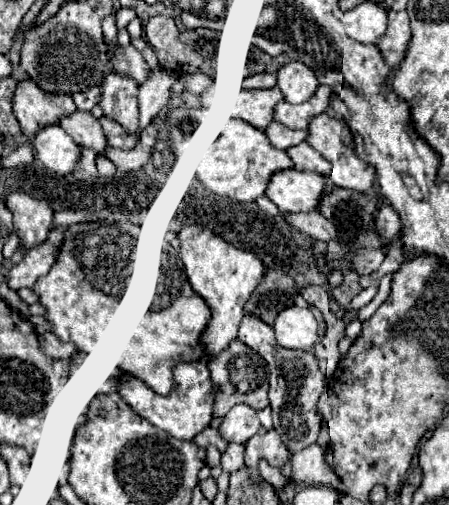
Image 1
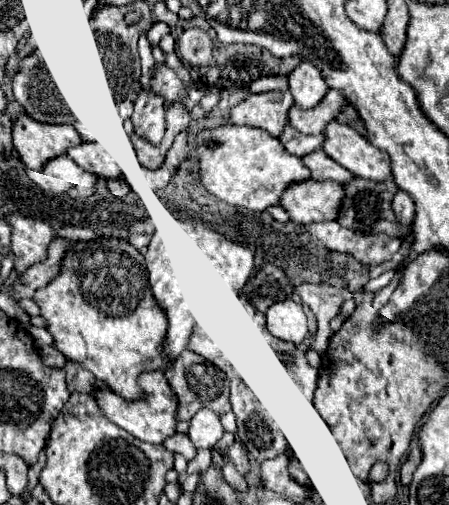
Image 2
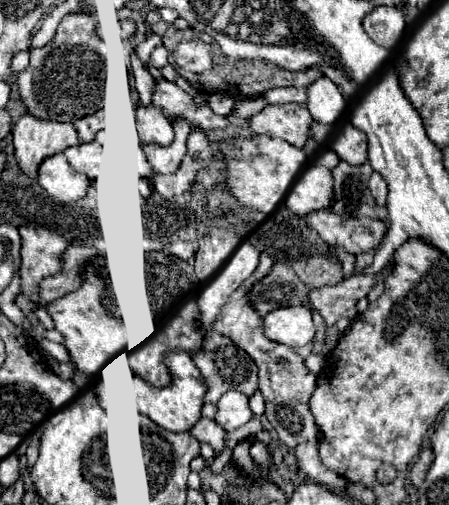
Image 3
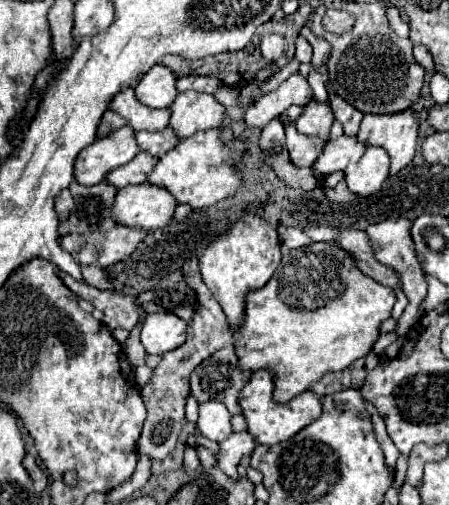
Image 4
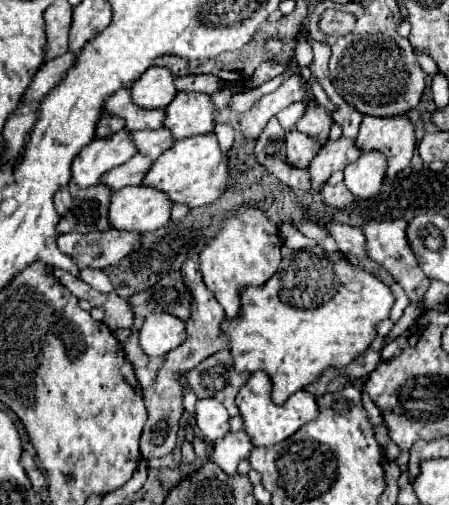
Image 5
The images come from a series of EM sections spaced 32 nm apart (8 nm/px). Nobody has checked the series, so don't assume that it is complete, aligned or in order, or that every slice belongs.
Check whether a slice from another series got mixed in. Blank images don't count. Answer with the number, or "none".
none

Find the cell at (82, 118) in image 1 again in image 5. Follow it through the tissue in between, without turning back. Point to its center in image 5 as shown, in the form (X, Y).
(335, 156)

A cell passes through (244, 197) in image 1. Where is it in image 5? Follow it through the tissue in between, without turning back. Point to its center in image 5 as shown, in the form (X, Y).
(193, 172)

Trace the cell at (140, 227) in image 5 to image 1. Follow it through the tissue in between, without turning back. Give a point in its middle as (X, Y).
(298, 192)

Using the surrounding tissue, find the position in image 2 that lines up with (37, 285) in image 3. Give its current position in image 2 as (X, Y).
(27, 273)

